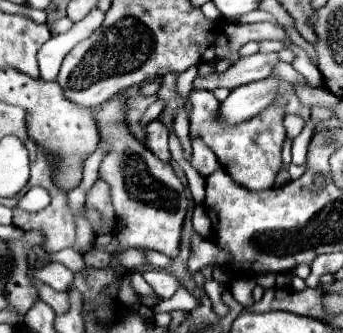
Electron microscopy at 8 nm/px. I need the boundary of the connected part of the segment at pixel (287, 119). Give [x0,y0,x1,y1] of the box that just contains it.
[283,114,303,138]

